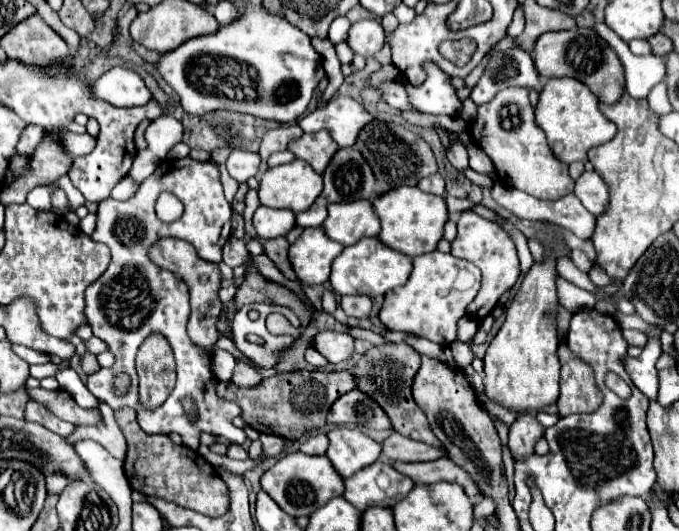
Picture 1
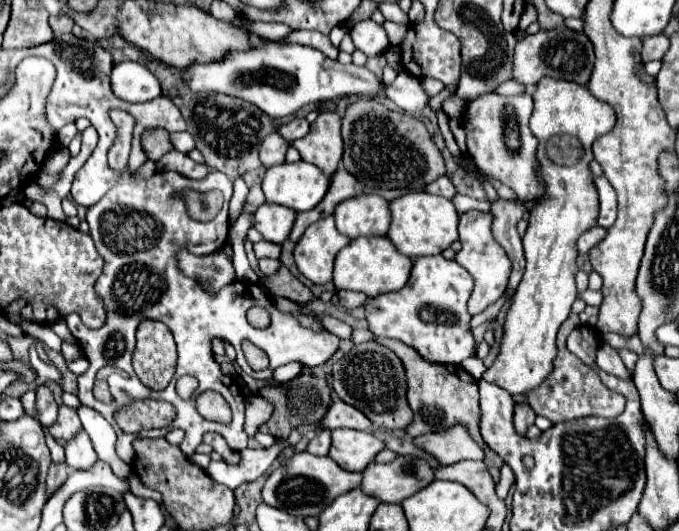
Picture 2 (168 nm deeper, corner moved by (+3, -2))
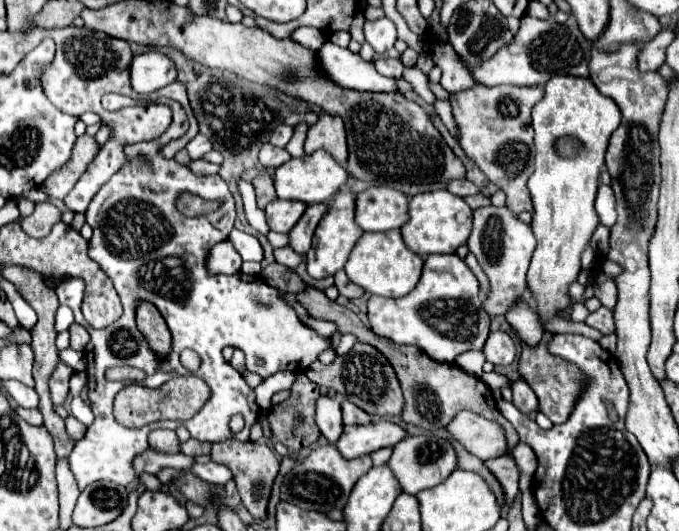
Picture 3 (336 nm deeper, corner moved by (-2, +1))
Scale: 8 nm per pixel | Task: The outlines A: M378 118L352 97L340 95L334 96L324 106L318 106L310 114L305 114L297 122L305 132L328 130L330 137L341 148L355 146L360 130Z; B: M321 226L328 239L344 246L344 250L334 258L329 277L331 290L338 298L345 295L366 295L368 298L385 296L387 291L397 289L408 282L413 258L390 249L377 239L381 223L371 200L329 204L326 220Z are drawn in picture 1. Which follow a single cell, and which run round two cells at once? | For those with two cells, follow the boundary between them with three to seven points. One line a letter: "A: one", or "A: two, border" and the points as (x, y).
A: one
B: two, border (376, 237), (362, 237), (352, 244), (344, 246)

